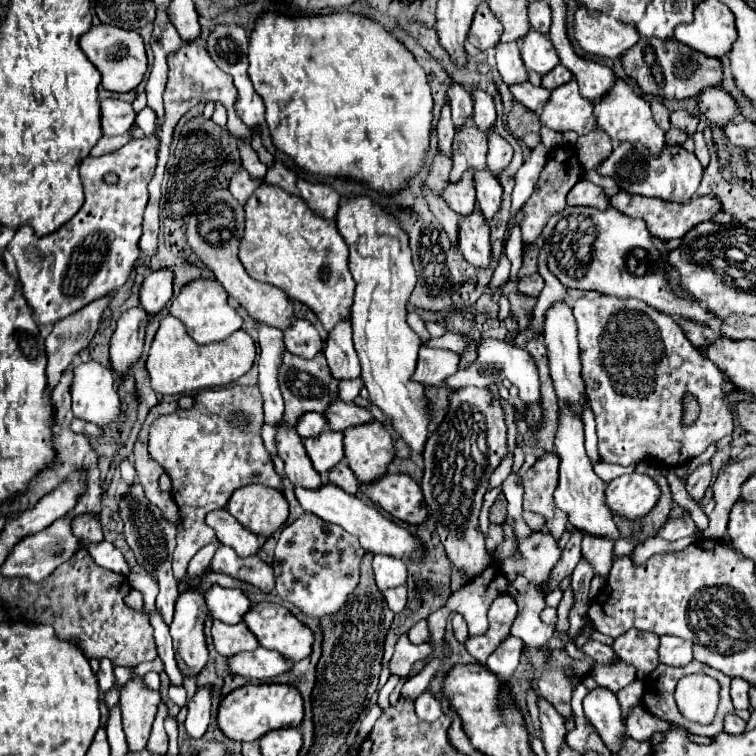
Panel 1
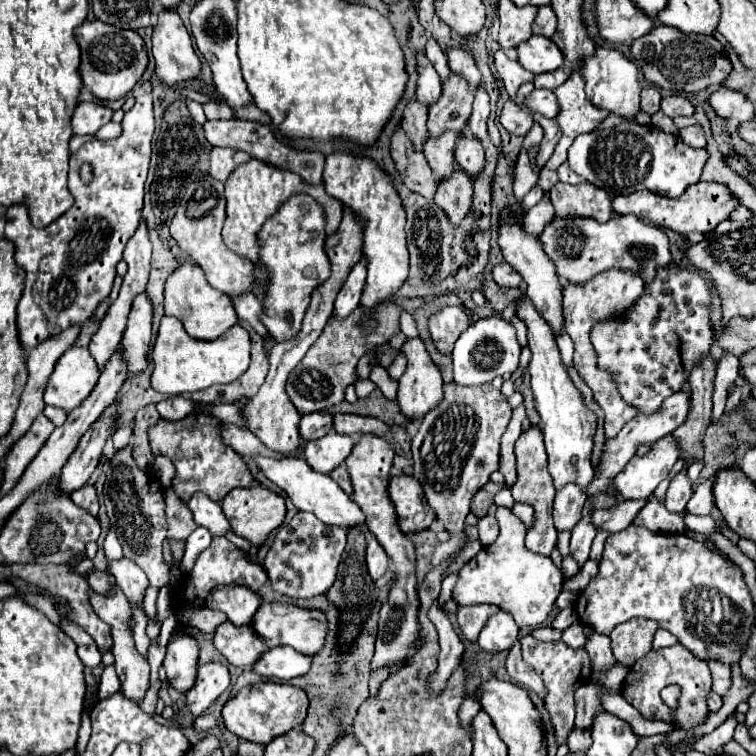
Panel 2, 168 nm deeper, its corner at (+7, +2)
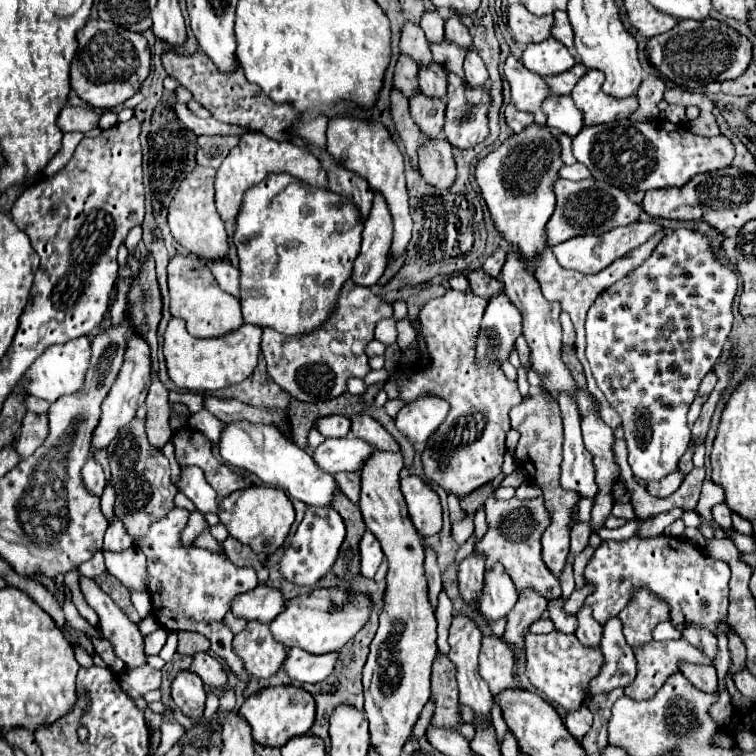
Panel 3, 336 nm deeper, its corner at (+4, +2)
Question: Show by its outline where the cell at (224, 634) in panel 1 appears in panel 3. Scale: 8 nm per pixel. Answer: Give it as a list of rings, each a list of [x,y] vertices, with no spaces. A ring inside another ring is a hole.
[[[248,622],[248,626],[236,634],[234,650],[254,678],[274,676],[286,660],[286,646],[276,642],[270,626],[262,622]]]

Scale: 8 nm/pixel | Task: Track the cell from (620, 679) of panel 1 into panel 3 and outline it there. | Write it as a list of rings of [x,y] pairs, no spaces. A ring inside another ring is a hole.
[[[582,606],[576,614],[576,620],[578,620],[578,628],[576,628],[576,636],[580,642],[584,644],[594,644],[598,646],[600,644],[600,630],[602,626],[592,618],[592,610],[588,606]]]

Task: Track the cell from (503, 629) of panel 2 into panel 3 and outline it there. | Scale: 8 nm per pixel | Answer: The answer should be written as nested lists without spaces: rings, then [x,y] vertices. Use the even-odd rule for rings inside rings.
[[[502,564],[486,570],[484,574],[484,588],[482,588],[482,614],[498,620],[504,618],[518,600],[518,590],[512,578],[506,574]]]

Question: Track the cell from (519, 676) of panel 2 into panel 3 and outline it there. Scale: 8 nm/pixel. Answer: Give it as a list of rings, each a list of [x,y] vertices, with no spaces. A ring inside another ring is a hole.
[[[530,588],[520,590],[516,606],[506,616],[504,640],[512,642],[522,652],[522,648],[524,648],[522,630],[540,618],[540,614],[546,610],[546,604],[548,604],[546,598],[540,596],[536,590],[530,590]]]

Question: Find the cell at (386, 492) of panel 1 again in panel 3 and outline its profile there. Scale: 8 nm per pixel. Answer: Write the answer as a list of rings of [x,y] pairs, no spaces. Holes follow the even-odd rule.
[[[408,476],[400,480],[402,494],[406,498],[408,514],[414,528],[422,536],[434,536],[442,528],[442,506],[438,494],[418,476]]]

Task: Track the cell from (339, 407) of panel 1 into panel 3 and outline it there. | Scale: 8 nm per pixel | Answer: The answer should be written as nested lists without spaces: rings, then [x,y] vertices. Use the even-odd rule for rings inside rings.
[[[368,414],[352,416],[352,434],[356,438],[362,438],[362,440],[370,442],[378,450],[386,450],[386,452],[396,452],[398,450],[396,440]]]

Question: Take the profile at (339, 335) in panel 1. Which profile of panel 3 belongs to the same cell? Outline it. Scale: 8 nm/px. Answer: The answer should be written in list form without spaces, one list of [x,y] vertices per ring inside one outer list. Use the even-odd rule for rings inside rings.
[[[374,192],[372,210],[366,218],[366,228],[362,234],[362,250],[354,262],[352,280],[360,286],[374,286],[384,274],[390,258],[392,246],[392,214],[382,194]]]

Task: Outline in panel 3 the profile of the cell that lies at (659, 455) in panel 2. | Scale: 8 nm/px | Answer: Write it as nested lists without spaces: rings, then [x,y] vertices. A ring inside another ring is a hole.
[[[678,228],[670,234],[666,234],[660,244],[654,248],[654,252],[642,262],[642,266],[638,266],[636,270],[632,270],[632,274],[628,274],[626,278],[622,278],[620,282],[612,284],[608,290],[604,290],[604,294],[600,294],[596,298],[596,302],[590,306],[588,310],[588,318],[586,318],[586,358],[590,362],[590,368],[592,368],[592,376],[598,384],[598,388],[604,392],[606,400],[610,402],[610,406],[620,414],[622,418],[622,430],[624,430],[624,440],[626,440],[626,446],[628,446],[628,464],[632,466],[632,472],[634,476],[642,478],[644,482],[650,482],[650,480],[660,480],[664,478],[666,474],[670,474],[672,470],[676,470],[682,454],[688,450],[690,446],[690,440],[692,440],[692,430],[686,422],[686,414],[688,414],[688,408],[692,404],[692,400],[696,398],[698,394],[698,386],[702,382],[702,378],[716,366],[718,358],[722,356],[724,352],[724,344],[730,336],[730,330],[732,330],[732,322],[734,322],[734,316],[732,316],[732,304],[734,304],[734,296],[736,296],[736,290],[738,290],[738,276],[736,272],[722,264],[712,246],[710,246],[710,240],[704,238],[704,234],[696,232],[696,230],[690,230],[690,228]]]

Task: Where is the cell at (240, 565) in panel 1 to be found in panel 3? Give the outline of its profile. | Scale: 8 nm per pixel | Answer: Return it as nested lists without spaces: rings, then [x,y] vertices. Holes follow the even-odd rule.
[[[172,508],[164,518],[150,524],[146,536],[136,544],[148,558],[146,564],[146,590],[152,600],[152,612],[158,624],[170,632],[198,632],[210,640],[210,652],[224,660],[226,668],[242,682],[250,682],[250,674],[244,662],[232,652],[232,630],[222,624],[224,614],[236,596],[250,592],[258,586],[256,572],[234,566],[224,554],[214,554],[196,546],[184,546],[180,532],[188,521],[190,512],[184,508]]]

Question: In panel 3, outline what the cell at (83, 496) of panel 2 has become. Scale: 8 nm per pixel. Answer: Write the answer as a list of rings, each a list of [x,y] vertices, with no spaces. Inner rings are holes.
[[[88,458],[88,462],[84,464],[82,478],[84,478],[84,484],[88,486],[88,490],[92,490],[92,494],[102,496],[102,490],[104,490],[104,484],[106,484],[106,476],[104,476],[102,466],[94,458]]]

